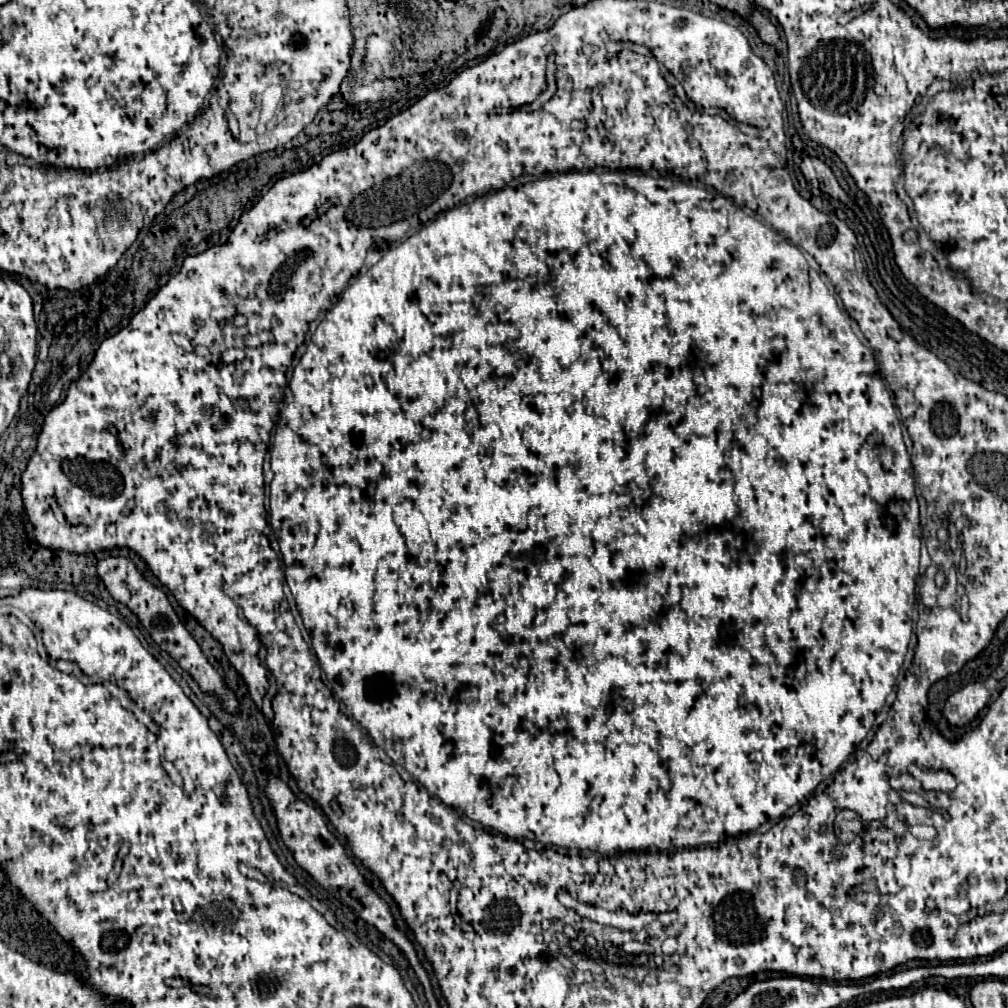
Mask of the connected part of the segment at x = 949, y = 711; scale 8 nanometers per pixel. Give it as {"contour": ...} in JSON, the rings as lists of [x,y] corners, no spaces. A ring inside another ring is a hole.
{"contour":[[[982,682],[967,684],[946,700],[942,716],[948,720],[952,728],[962,728],[978,716],[978,712],[986,706],[988,698],[988,690]]]}

